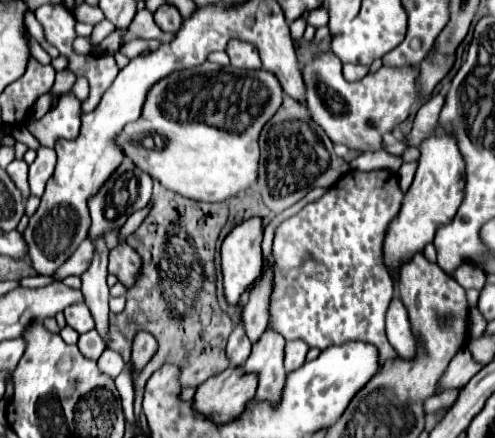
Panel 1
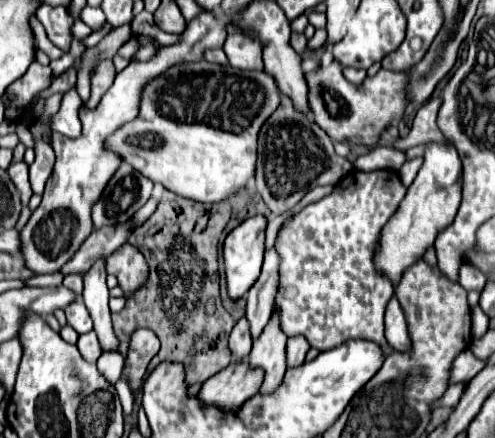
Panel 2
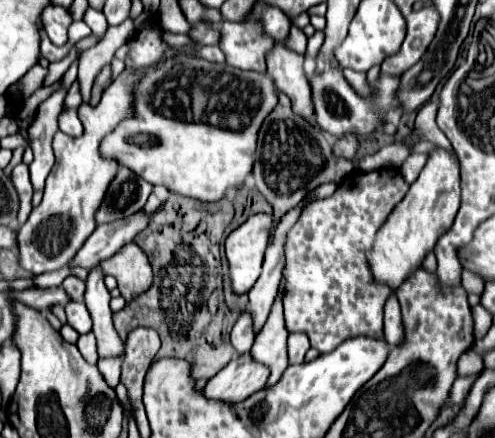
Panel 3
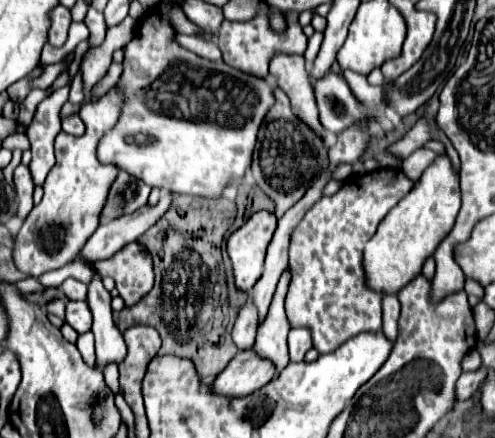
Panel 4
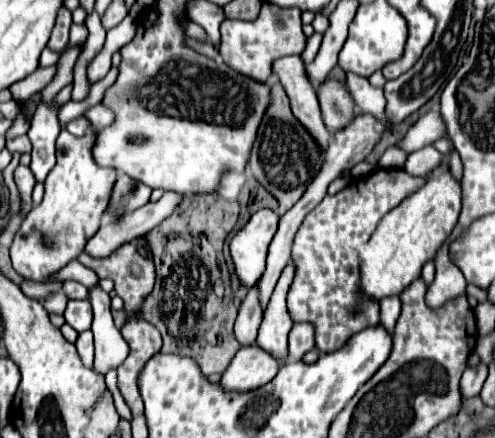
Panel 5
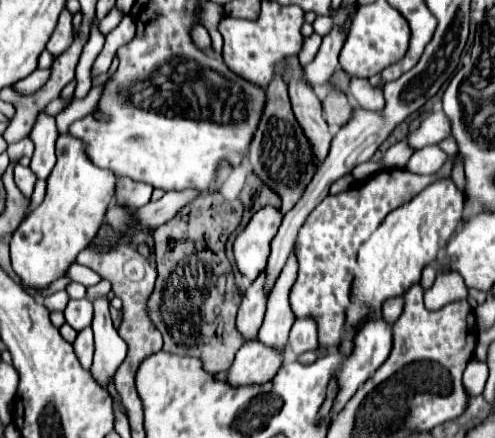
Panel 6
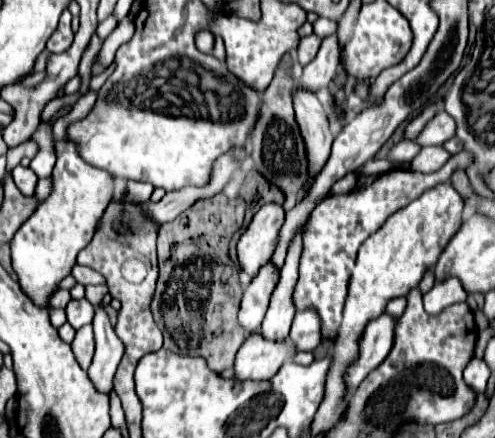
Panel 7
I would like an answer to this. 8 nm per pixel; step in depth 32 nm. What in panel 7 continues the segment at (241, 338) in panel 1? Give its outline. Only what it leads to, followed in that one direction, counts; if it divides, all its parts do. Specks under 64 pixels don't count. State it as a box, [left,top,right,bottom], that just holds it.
[238,264,278,336]

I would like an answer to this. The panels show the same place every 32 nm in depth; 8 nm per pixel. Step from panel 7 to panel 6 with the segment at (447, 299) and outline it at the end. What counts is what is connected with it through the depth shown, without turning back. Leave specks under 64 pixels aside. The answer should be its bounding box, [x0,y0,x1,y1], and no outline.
[424,270,466,310]

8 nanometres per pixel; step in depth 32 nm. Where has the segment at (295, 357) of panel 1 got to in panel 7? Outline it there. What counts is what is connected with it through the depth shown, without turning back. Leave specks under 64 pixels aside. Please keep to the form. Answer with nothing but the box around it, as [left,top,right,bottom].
[290,312,320,352]

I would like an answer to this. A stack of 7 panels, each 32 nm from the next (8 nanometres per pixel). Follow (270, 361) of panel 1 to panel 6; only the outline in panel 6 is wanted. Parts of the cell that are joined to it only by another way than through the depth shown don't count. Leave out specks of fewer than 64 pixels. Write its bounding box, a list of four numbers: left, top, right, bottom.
[258,254,296,350]

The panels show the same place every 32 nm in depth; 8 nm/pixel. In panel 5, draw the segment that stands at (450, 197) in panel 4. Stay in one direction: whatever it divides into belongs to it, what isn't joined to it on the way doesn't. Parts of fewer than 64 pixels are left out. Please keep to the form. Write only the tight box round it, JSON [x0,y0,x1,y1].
[360,160,460,298]

